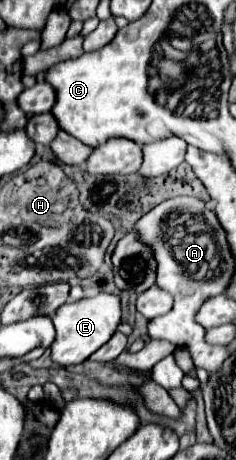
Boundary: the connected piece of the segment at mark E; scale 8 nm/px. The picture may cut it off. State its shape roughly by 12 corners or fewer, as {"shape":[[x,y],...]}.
{"shape":[[99,293],[53,315],[53,363],[87,361],[121,321],[119,297]]}

